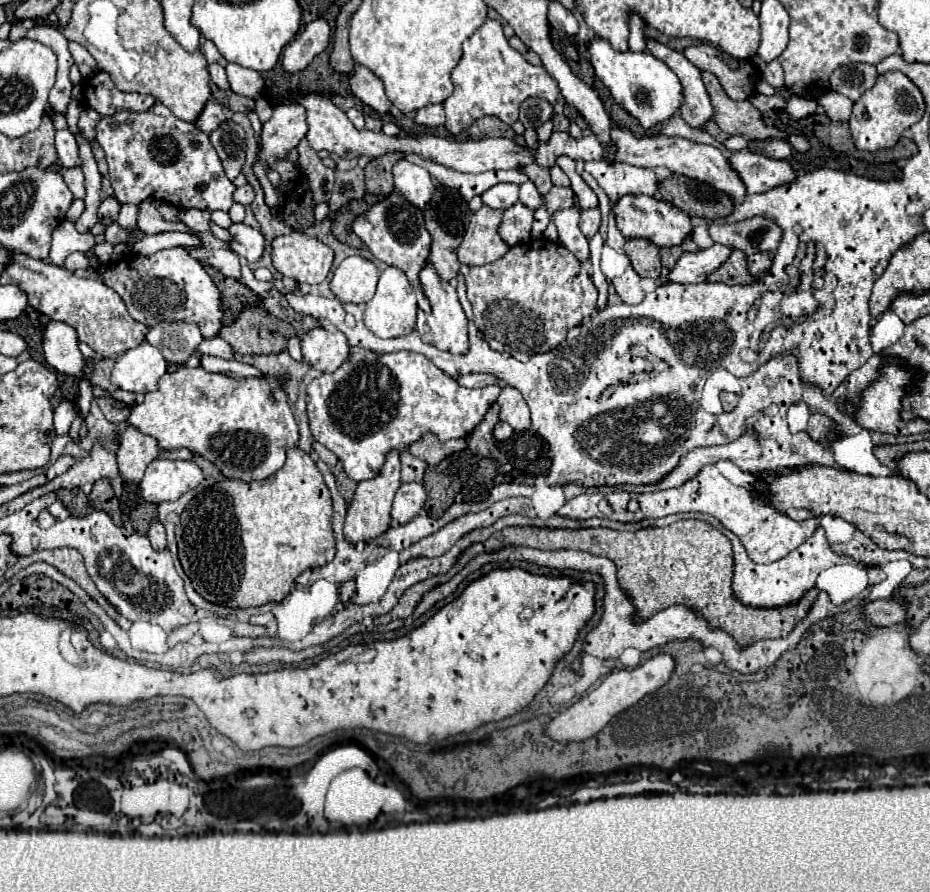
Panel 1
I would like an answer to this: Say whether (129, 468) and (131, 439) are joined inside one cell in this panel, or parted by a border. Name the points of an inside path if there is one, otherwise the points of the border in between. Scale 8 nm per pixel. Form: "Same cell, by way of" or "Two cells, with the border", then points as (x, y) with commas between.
Same cell, by way of (137, 464)

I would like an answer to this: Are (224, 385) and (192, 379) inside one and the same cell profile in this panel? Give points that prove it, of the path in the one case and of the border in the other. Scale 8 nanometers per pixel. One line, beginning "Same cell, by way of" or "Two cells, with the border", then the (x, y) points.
Same cell, by way of (218, 385)

